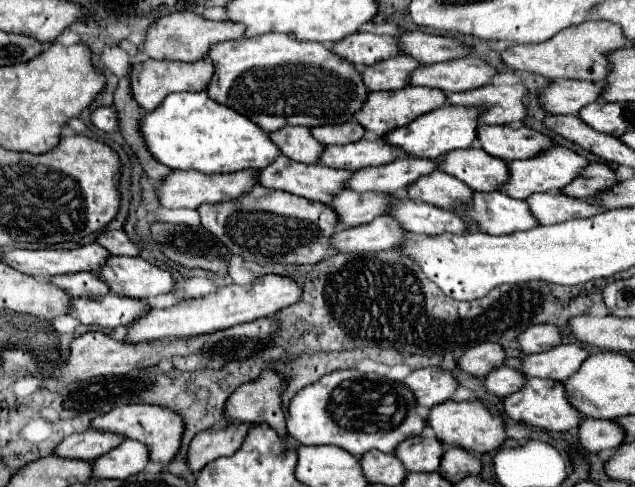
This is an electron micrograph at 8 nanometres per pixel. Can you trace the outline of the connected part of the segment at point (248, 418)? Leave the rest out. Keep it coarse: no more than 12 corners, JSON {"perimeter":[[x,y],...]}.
{"perimeter":[[263,370],[239,386],[225,416],[269,424],[281,436],[285,374]]}

